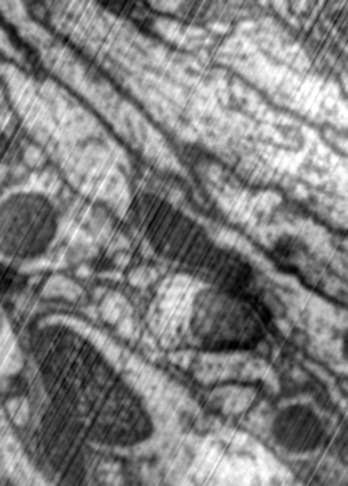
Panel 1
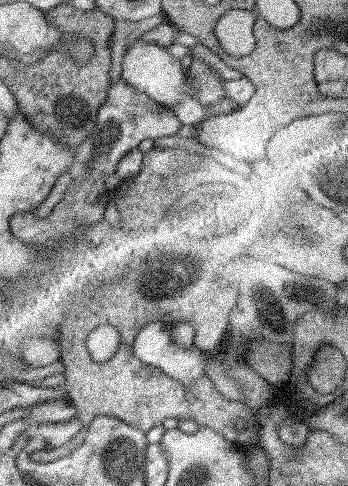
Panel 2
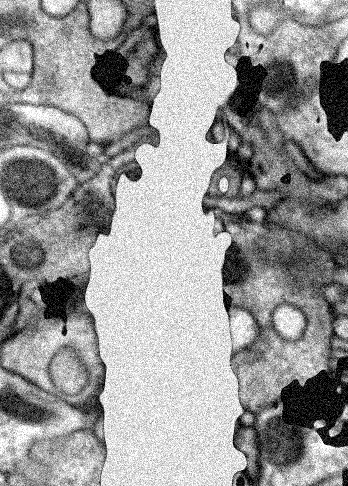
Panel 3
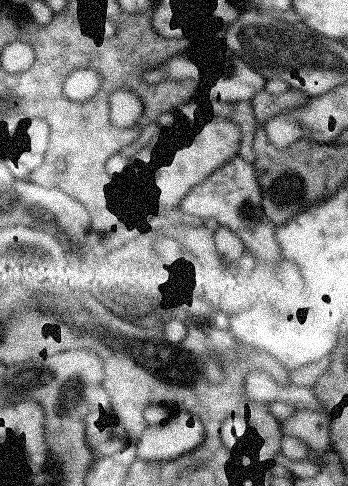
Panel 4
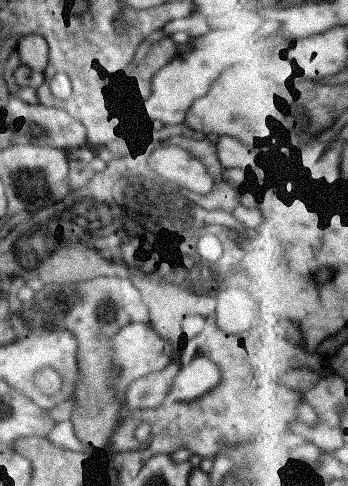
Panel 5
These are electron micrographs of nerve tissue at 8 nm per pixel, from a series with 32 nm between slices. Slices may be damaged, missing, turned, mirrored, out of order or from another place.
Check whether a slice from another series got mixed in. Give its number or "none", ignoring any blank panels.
1

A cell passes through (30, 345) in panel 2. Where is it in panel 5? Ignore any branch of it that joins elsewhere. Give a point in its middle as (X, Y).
(305, 413)

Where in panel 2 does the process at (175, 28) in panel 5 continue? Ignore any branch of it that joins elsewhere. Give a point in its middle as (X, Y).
(163, 36)

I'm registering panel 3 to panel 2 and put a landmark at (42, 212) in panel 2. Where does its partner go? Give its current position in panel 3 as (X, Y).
(317, 176)

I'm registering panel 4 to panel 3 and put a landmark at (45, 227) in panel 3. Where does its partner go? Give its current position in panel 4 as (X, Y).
(9, 305)

